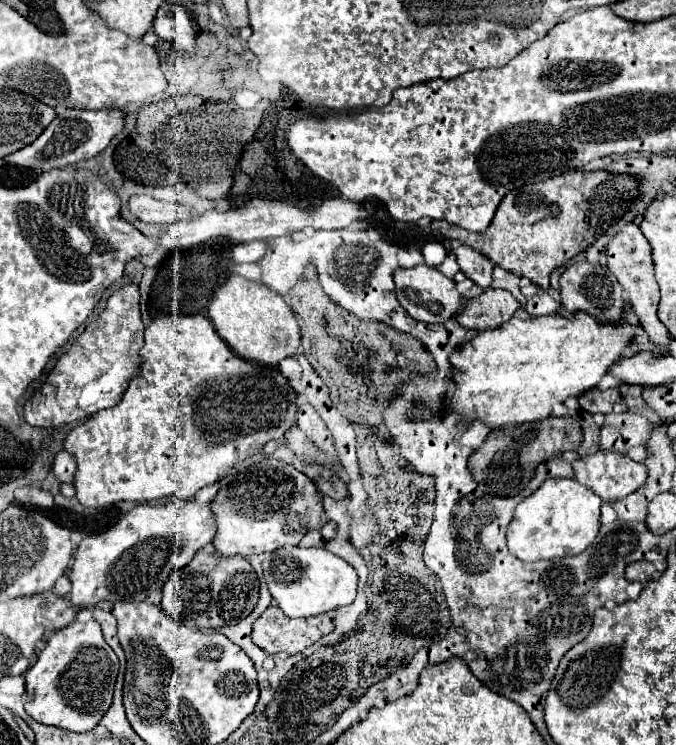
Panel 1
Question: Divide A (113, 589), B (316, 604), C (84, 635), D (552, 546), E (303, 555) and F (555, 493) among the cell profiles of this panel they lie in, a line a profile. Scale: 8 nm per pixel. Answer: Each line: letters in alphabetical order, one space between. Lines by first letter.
A
B E
C
D F

